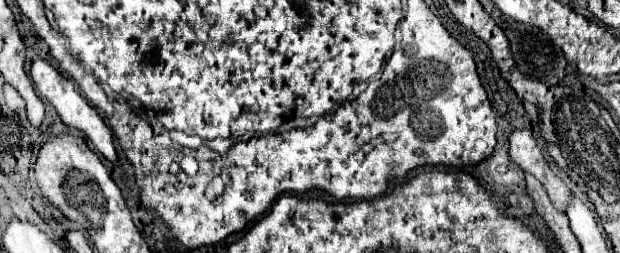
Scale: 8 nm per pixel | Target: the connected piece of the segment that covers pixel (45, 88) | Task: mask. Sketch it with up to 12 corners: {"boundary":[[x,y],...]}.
{"boundary":[[44,59],[30,73],[66,127],[84,133],[120,165],[112,131],[92,105]]}

